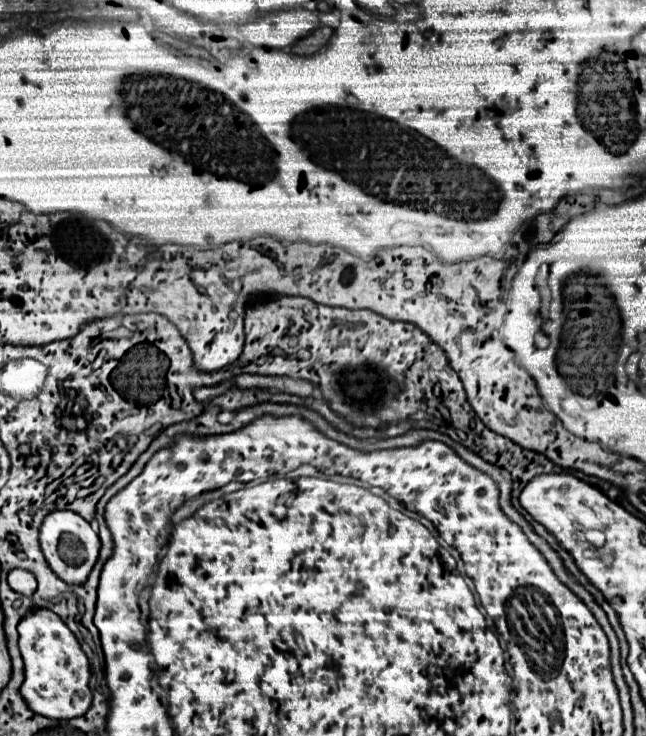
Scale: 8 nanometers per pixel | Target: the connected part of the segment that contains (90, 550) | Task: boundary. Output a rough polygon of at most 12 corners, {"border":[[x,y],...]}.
{"border":[[76,512],[44,518],[40,546],[52,572],[84,584],[98,534]]}

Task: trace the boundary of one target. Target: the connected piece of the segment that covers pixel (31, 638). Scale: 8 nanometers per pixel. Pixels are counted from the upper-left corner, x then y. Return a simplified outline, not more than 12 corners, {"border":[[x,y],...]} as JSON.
{"border":[[54,612],[18,624],[28,708],[54,720],[92,704],[90,664]]}

